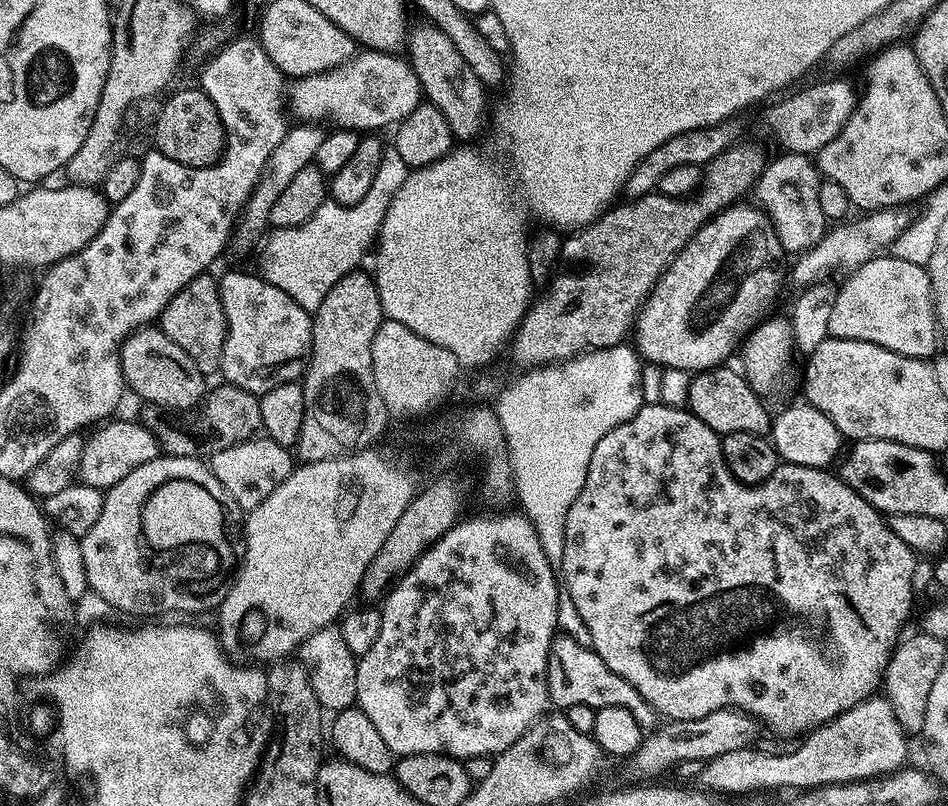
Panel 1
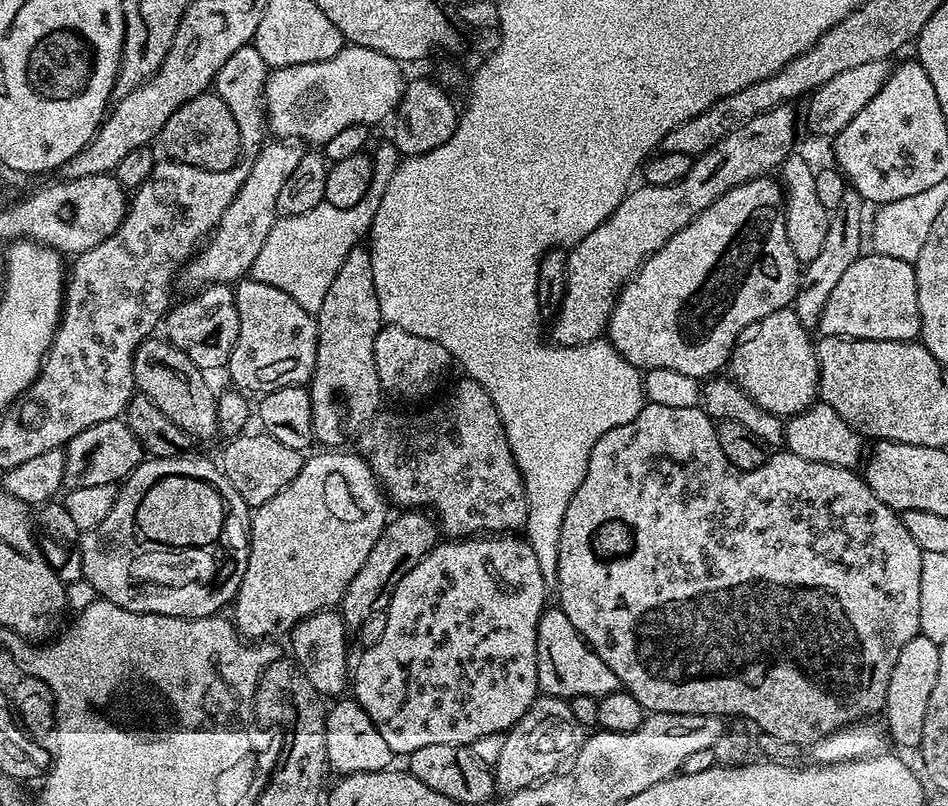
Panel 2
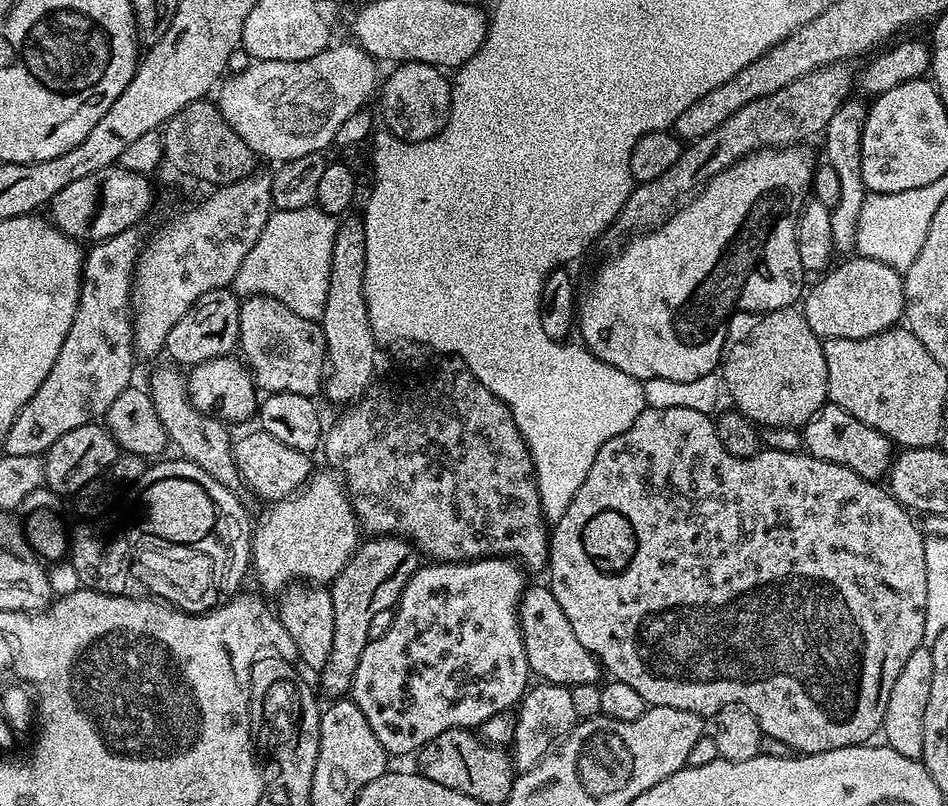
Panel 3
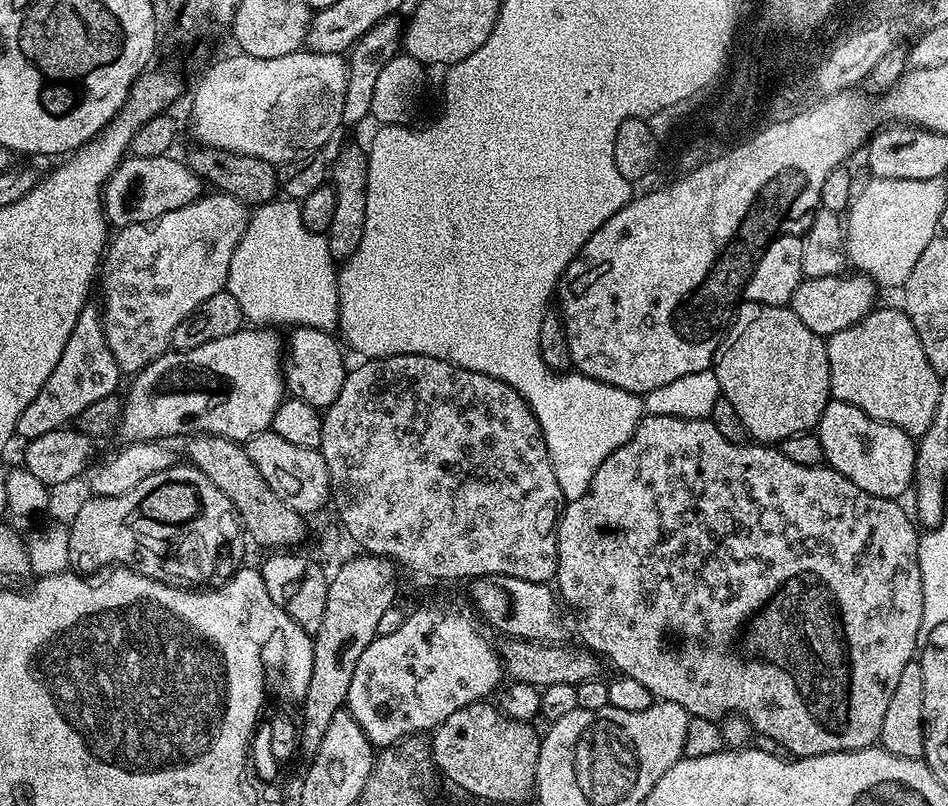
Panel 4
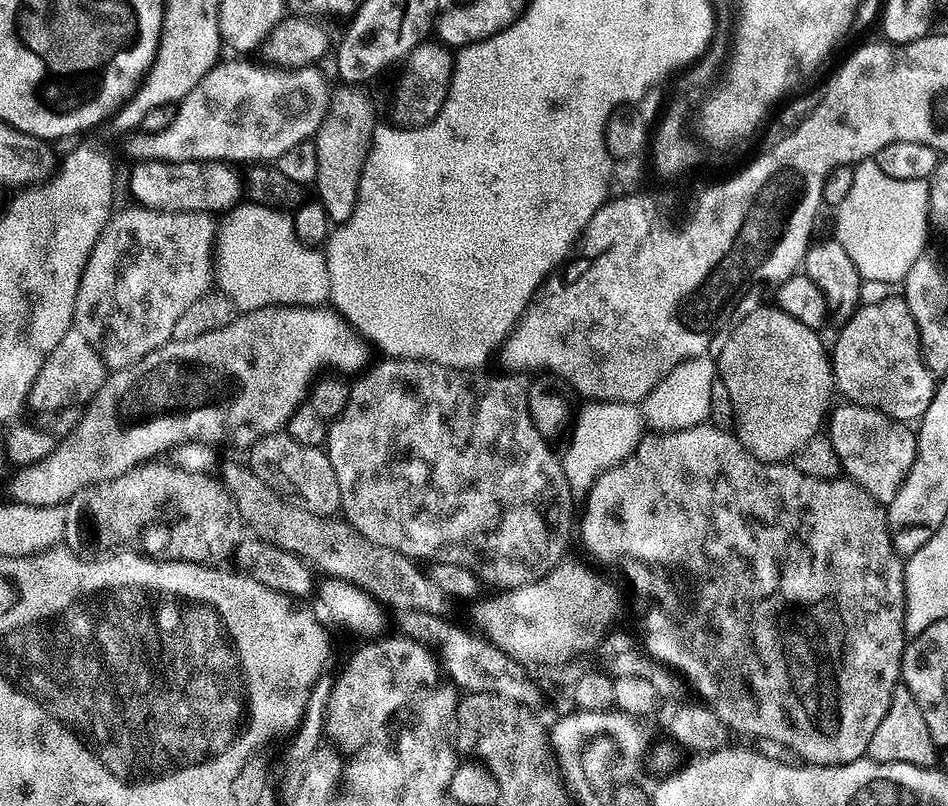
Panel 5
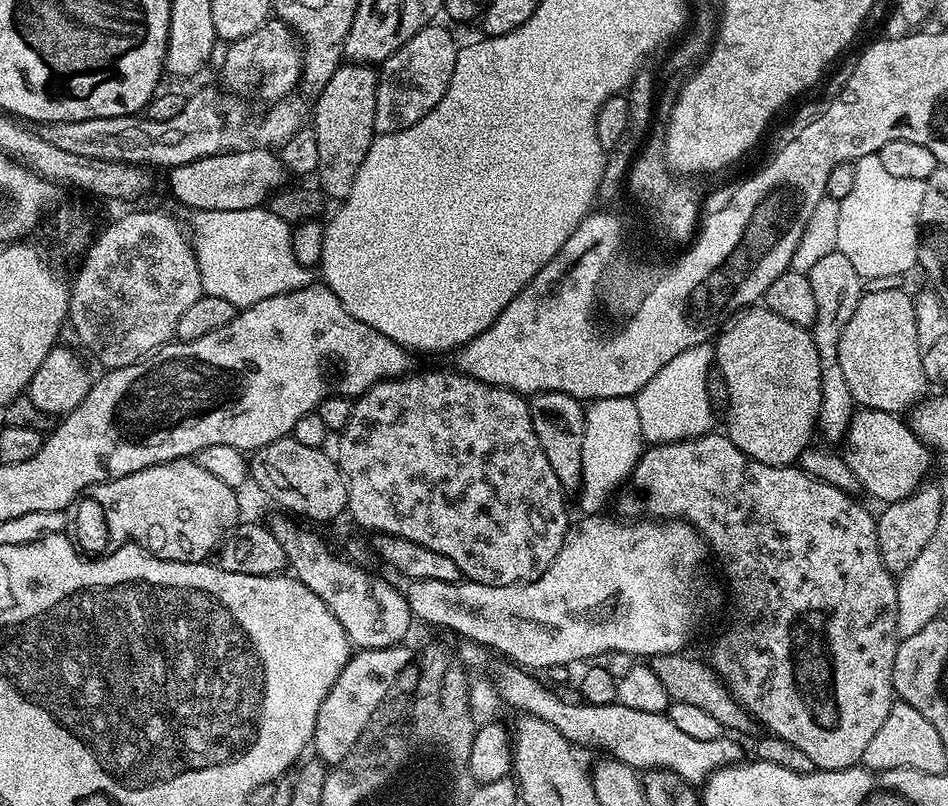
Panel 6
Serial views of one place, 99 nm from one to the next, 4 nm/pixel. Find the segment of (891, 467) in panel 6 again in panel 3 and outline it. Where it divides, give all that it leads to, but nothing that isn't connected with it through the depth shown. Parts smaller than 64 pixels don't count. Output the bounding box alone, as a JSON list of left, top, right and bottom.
[802,403,894,481]

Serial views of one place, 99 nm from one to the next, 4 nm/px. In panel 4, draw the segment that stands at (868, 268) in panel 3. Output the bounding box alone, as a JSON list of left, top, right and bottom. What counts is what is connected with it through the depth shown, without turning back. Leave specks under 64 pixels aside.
[790,274,877,338]

